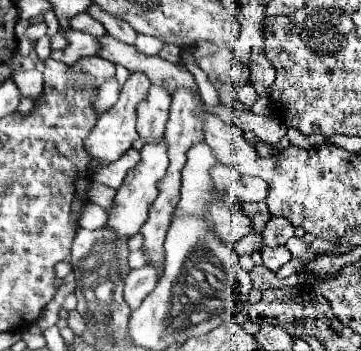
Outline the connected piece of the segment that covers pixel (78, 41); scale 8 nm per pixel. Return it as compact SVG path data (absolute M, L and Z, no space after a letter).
M70 31L70 33L64 33L66 39L68 39L68 47L64 51L52 51L52 57L62 61L62 63L68 63L68 65L74 65L86 57L98 57L100 51L102 51L102 45L100 41L90 35L90 33L84 33L84 31Z

